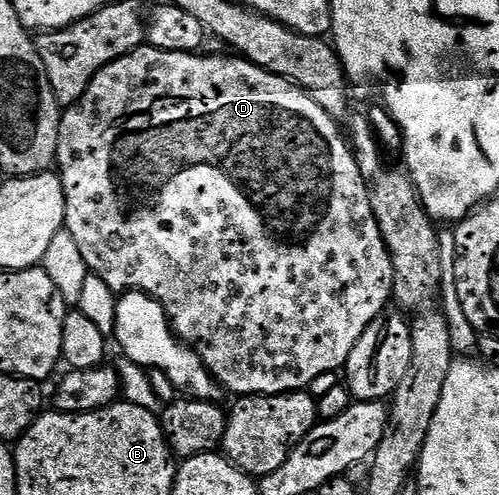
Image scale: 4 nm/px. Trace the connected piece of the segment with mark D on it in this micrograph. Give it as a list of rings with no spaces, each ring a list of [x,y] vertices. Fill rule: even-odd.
[[[143,44],[143,45],[141,45],[141,46],[139,46],[139,47],[138,47],[138,49],[137,49],[137,50],[133,50],[133,51],[132,51],[132,52],[128,52],[128,53],[127,53],[127,54],[125,54],[125,55],[124,55],[124,56],[120,56],[120,60],[112,60],[112,64],[108,64],[108,65],[107,65],[107,66],[106,66],[106,67],[105,67],[105,68],[104,68],[104,69],[103,69],[103,70],[101,70],[101,71],[100,71],[100,72],[96,72],[96,76],[95,76],[95,77],[94,77],[94,79],[93,79],[93,80],[91,80],[91,82],[90,82],[90,83],[89,83],[89,84],[88,84],[88,88],[87,88],[87,89],[86,89],[86,91],[85,91],[85,92],[84,92],[84,96],[80,96],[80,100],[79,100],[79,101],[78,101],[78,102],[77,102],[77,103],[76,103],[76,104],[75,104],[75,105],[74,105],[74,106],[67,106],[67,107],[65,107],[65,110],[64,110],[64,113],[63,113],[63,115],[62,115],[62,123],[61,123],[61,124],[60,124],[60,136],[59,136],[59,137],[58,137],[58,157],[57,157],[57,159],[56,159],[56,173],[57,173],[57,175],[58,175],[58,177],[59,177],[59,178],[61,178],[61,179],[62,179],[62,187],[63,187],[63,188],[64,188],[64,200],[65,200],[65,201],[66,201],[66,225],[65,225],[65,227],[64,227],[64,228],[65,228],[65,229],[66,229],[66,230],[67,230],[67,231],[68,231],[68,233],[69,233],[69,234],[70,234],[70,235],[71,235],[71,236],[72,236],[72,240],[76,240],[76,244],[80,244],[80,256],[84,256],[84,264],[85,264],[85,265],[86,265],[86,269],[87,269],[87,271],[89,271],[89,273],[92,273],[92,274],[94,274],[94,275],[96,275],[96,277],[100,277],[100,278],[101,278],[101,279],[102,279],[102,280],[104,280],[104,283],[105,283],[105,284],[108,284],[108,285],[110,285],[110,286],[111,286],[111,288],[112,288],[112,289],[113,289],[113,290],[114,290],[114,291],[115,291],[115,292],[129,292],[129,291],[132,291],[132,290],[138,290],[138,291],[140,291],[140,292],[141,292],[141,294],[147,294],[147,296],[148,296],[148,297],[149,297],[149,298],[155,298],[155,300],[157,300],[157,302],[159,302],[159,304],[160,304],[160,305],[162,305],[162,307],[163,307],[163,308],[164,308],[164,312],[165,312],[165,313],[166,313],[166,316],[167,316],[167,318],[169,318],[169,319],[170,319],[170,328],[171,328],[171,330],[173,330],[173,331],[174,331],[174,333],[175,333],[175,334],[177,334],[177,335],[178,335],[178,337],[179,337],[179,338],[181,338],[181,339],[182,339],[182,341],[183,341],[183,342],[185,342],[185,343],[186,343],[186,345],[187,345],[187,346],[189,346],[189,347],[191,347],[191,348],[193,348],[193,349],[194,349],[194,351],[195,351],[195,352],[196,352],[196,353],[198,353],[198,355],[200,355],[200,356],[201,356],[201,357],[202,357],[202,362],[203,362],[203,364],[205,364],[205,365],[206,365],[206,366],[207,366],[207,367],[208,367],[208,368],[209,368],[209,370],[210,370],[210,374],[211,374],[211,375],[212,375],[212,376],[213,376],[213,377],[214,377],[214,379],[216,379],[216,380],[217,380],[217,382],[218,382],[218,384],[219,384],[219,387],[221,387],[221,389],[222,389],[222,390],[223,390],[223,391],[226,391],[226,390],[231,390],[231,392],[232,392],[232,393],[234,393],[234,396],[273,396],[273,395],[275,395],[275,394],[292,394],[292,393],[295,393],[295,392],[302,392],[302,391],[305,391],[305,390],[306,390],[306,389],[307,389],[307,388],[308,388],[308,387],[309,387],[309,386],[310,386],[310,385],[311,385],[311,384],[312,384],[312,380],[316,380],[316,376],[324,376],[324,372],[338,372],[338,371],[341,371],[341,370],[342,370],[342,369],[343,369],[343,367],[345,367],[345,365],[346,365],[346,361],[347,361],[347,360],[348,360],[348,356],[349,356],[349,355],[350,355],[350,353],[351,353],[351,352],[352,352],[352,348],[356,348],[356,340],[360,340],[360,336],[364,336],[364,332],[365,332],[365,331],[366,331],[366,329],[367,329],[367,328],[368,328],[368,324],[372,324],[372,320],[376,320],[376,319],[377,319],[377,318],[378,318],[378,317],[379,317],[379,316],[381,316],[381,315],[382,315],[382,314],[383,314],[383,312],[384,312],[384,311],[385,311],[385,310],[386,310],[386,309],[387,309],[387,307],[389,307],[389,306],[386,306],[386,305],[388,305],[388,304],[389,304],[389,305],[391,305],[391,302],[392,302],[392,299],[393,299],[393,296],[394,296],[394,269],[393,269],[393,268],[392,268],[392,256],[391,256],[391,255],[390,255],[390,253],[389,253],[389,252],[388,252],[388,248],[387,248],[387,247],[386,247],[386,244],[385,244],[385,242],[384,242],[384,236],[383,236],[383,235],[382,235],[382,233],[381,233],[381,232],[380,232],[380,224],[376,224],[376,216],[375,216],[375,215],[374,215],[374,213],[373,213],[373,212],[372,212],[372,200],[368,200],[368,188],[367,188],[367,187],[366,187],[366,181],[365,181],[365,180],[364,180],[364,176],[360,176],[360,168],[359,168],[359,167],[358,167],[358,165],[357,165],[357,164],[356,164],[356,160],[355,160],[355,159],[354,159],[354,152],[353,152],[353,150],[351,150],[351,148],[350,148],[350,143],[349,143],[349,141],[348,141],[348,138],[347,138],[347,135],[346,135],[346,134],[345,134],[345,133],[343,133],[343,131],[342,131],[342,134],[341,134],[341,132],[340,132],[340,131],[338,131],[338,126],[339,126],[339,123],[338,123],[338,122],[337,122],[337,121],[336,121],[336,119],[335,119],[335,118],[333,118],[333,117],[332,117],[332,116],[328,116],[328,112],[324,112],[324,108],[322,108],[322,107],[321,107],[321,106],[320,106],[320,104],[316,104],[316,100],[315,100],[315,99],[314,99],[314,97],[313,97],[313,96],[311,96],[311,95],[310,95],[310,94],[308,94],[308,93],[306,93],[306,91],[305,91],[305,90],[301,90],[301,88],[299,88],[299,87],[298,87],[298,86],[295,86],[295,85],[294,85],[294,83],[293,83],[293,82],[290,82],[290,81],[289,81],[289,80],[287,80],[287,79],[286,79],[286,78],[281,78],[281,76],[280,76],[280,75],[278,75],[278,74],[273,74],[273,73],[272,73],[272,72],[268,72],[268,71],[267,71],[267,70],[265,70],[265,69],[264,69],[264,68],[260,68],[260,67],[259,67],[259,66],[253,66],[253,65],[252,65],[252,63],[251,63],[251,62],[248,62],[248,61],[246,61],[246,59],[245,59],[245,58],[243,58],[243,57],[241,57],[241,56],[229,56],[229,57],[230,57],[230,58],[209,58],[209,56],[208,56],[208,55],[206,55],[206,52],[199,52],[199,53],[197,53],[197,54],[185,54],[185,53],[184,53],[184,52],[168,52],[168,51],[167,51],[167,50],[161,50],[161,49],[160,49],[160,48],[156,48],[156,47],[155,47],[155,46],[151,46],[151,45],[149,45],[149,44]]]

